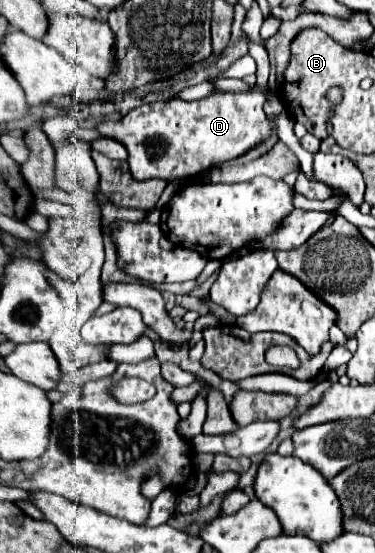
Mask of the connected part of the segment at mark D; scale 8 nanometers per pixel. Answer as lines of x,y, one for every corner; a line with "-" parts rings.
256,85
244,93
210,93
198,101
158,101
130,111
118,121
102,121
96,131
116,139
128,149
128,163
134,179
182,179
208,167
236,159
264,141
270,133
262,105
270,87

